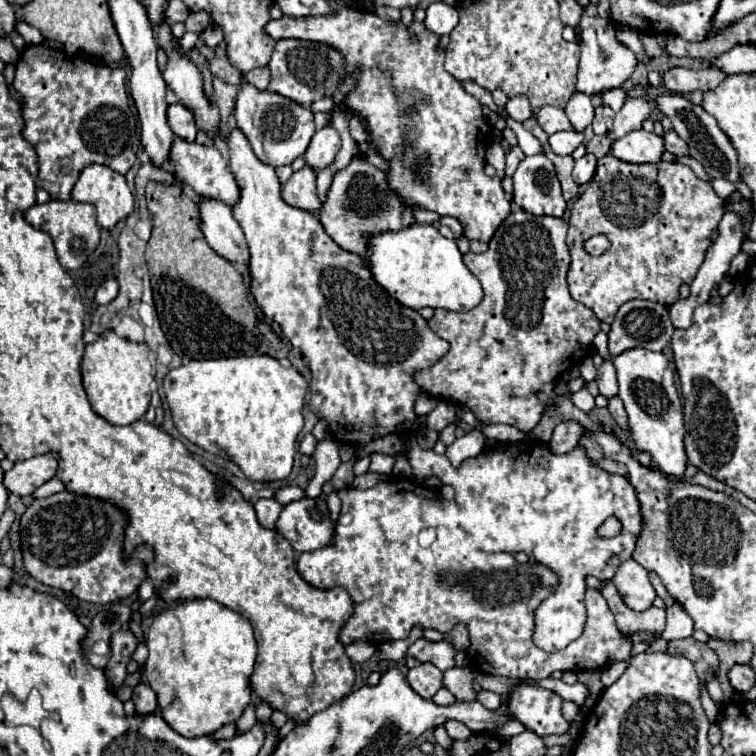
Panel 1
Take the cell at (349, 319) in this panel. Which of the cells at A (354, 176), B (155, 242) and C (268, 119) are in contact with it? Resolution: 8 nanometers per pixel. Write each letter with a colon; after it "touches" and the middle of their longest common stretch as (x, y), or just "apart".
A: touches (335, 241)
B: touches (287, 342)
C: touches (253, 150)

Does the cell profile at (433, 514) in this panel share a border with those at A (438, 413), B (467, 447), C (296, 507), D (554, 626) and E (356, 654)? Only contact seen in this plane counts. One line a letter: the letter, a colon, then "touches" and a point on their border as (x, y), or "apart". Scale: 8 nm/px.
A: apart
B: apart
C: touches (312, 549)
D: touches (548, 597)
E: touches (361, 639)

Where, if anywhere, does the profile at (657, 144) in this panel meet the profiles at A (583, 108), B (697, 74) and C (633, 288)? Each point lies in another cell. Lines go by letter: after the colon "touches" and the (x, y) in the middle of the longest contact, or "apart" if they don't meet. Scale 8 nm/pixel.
A: apart
B: apart
C: touches (633, 163)

